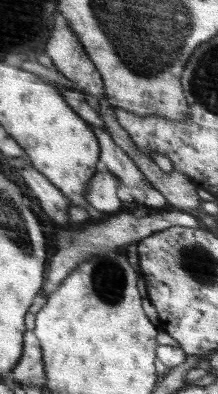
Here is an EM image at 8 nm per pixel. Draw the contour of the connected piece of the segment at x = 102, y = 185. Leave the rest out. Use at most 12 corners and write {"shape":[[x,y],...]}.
{"shape":[[96,172],[86,199],[106,213],[121,207],[119,179],[112,172]]}

